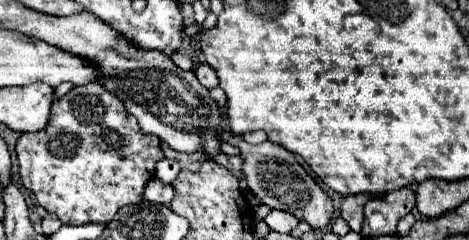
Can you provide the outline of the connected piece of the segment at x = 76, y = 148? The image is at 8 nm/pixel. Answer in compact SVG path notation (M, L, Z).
M97 82L75 86L69 94L55 100L51 118L39 132L23 132L17 140L17 158L23 186L35 194L39 206L55 214L63 224L111 222L119 208L143 200L145 184L155 176L155 164L163 158L161 140L141 132L135 118L125 110L123 102Z

